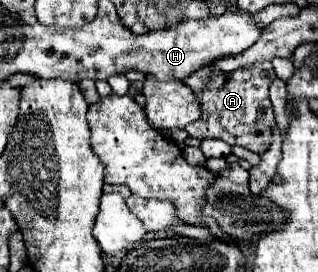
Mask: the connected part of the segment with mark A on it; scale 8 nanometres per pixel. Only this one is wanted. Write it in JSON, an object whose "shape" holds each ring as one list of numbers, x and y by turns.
{"shape":[[260,61,252,67,236,69,234,73,222,73,212,65,190,73,182,83,192,89,192,93,202,101,202,117,186,125,192,137,216,137,228,145,240,145,254,153,264,153,270,145,270,127,274,123,272,103,268,99,268,85,276,77,270,61]]}

